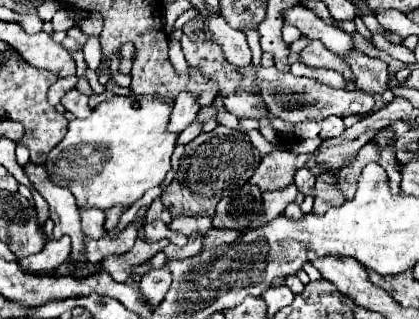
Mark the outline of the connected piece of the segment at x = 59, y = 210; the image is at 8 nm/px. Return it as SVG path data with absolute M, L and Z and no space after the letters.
M30 161L22 167L28 175L32 187L48 201L50 205L50 219L54 221L54 239L68 235L72 239L72 259L78 261L84 257L84 233L80 229L80 211L76 199L72 197L70 189L64 189L48 177L44 165L32 165Z

